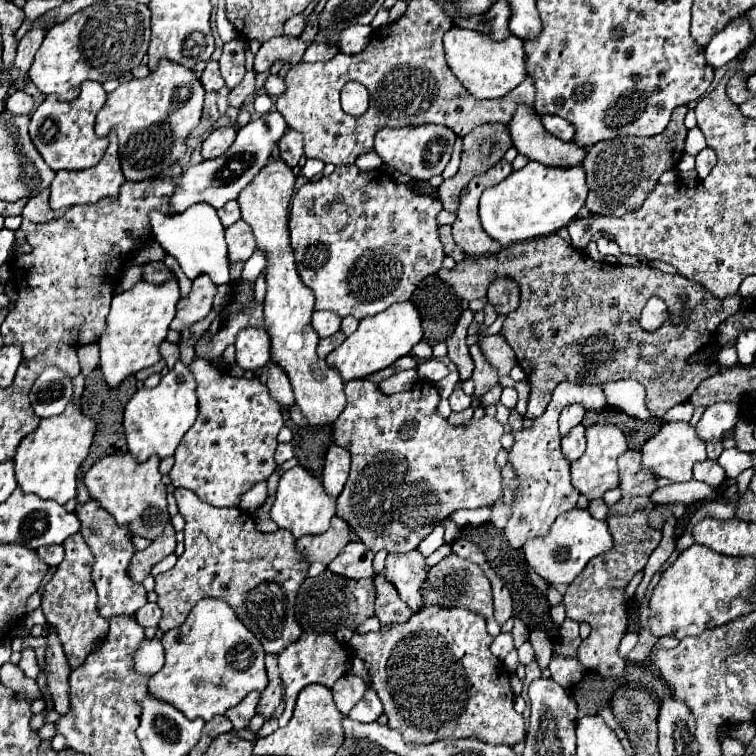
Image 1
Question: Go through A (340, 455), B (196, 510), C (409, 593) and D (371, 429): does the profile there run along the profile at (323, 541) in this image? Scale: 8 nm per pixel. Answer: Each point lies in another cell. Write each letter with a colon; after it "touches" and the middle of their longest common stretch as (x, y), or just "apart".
A: apart
B: touches (300, 554)
C: apart
D: touches (344, 519)

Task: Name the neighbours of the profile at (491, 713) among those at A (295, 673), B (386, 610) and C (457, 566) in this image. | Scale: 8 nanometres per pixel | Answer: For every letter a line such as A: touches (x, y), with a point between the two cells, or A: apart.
A: touches (348, 650)
B: touches (398, 622)
C: touches (464, 609)

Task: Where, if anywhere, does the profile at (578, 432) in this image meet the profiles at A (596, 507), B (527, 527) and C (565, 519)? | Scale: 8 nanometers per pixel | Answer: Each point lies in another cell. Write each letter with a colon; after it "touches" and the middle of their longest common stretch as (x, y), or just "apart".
A: apart
B: touches (561, 451)
C: apart

